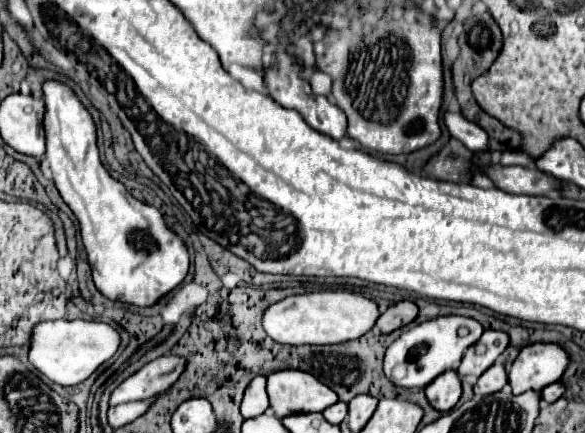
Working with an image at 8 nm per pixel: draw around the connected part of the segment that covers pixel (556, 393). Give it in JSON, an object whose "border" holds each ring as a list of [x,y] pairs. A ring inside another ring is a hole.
{"border":[[[557,382],[557,384],[549,384],[547,388],[543,388],[541,396],[543,396],[545,402],[555,402],[555,400],[559,400],[563,396],[563,392],[565,392],[565,384]]]}

